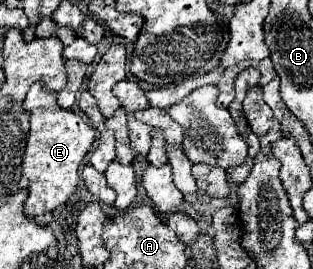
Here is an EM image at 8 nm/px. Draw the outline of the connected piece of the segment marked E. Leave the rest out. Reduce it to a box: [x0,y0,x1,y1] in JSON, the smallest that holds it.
[23,83,95,217]

